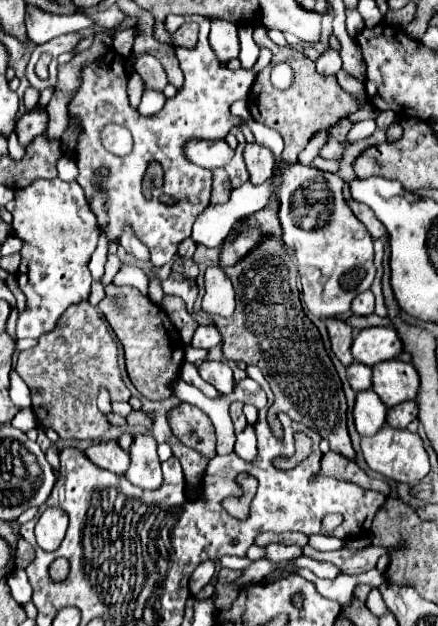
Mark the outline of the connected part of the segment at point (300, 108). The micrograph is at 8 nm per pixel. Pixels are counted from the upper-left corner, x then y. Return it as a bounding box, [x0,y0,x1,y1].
[247,25,357,163]

